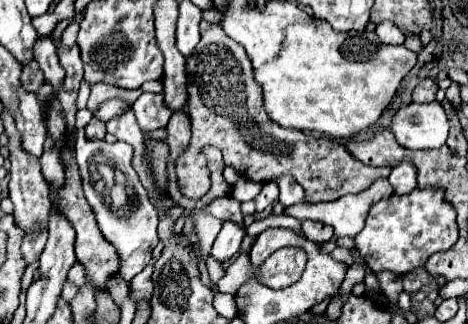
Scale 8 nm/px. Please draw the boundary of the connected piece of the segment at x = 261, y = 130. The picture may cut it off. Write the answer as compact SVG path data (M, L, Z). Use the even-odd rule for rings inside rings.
M201 21L201 41L187 59L187 89L193 137L189 149L177 161L177 177L183 195L191 199L205 195L211 185L208 177L200 176L199 157L205 145L221 149L225 163L237 169L245 179L265 183L277 175L293 175L305 189L307 203L335 201L347 193L359 193L375 179L389 177L391 173L389 167L369 167L361 163L349 155L345 145L335 143L329 137L313 137L273 123L263 109L261 85L253 79L253 67L245 49L229 39L217 23Z

